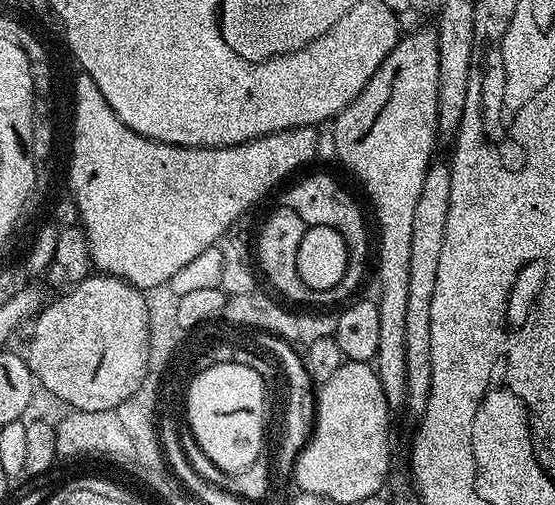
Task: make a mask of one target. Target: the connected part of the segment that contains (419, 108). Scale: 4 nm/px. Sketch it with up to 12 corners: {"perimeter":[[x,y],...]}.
{"perimeter":[[405,33],[331,119],[376,222],[376,375],[404,406],[414,208],[434,161],[438,36]]}

